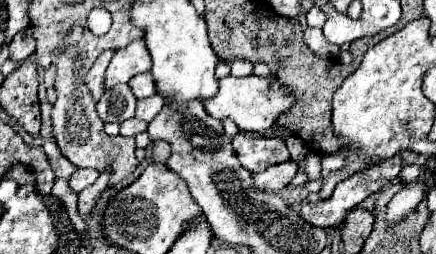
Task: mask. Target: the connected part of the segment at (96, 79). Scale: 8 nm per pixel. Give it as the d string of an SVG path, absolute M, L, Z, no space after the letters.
M106 50L104 54L100 54L98 60L94 62L94 66L90 68L90 72L86 74L86 86L96 102L104 94L104 70L108 68L108 62L112 60L112 56L114 56L112 50Z

